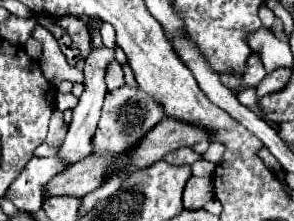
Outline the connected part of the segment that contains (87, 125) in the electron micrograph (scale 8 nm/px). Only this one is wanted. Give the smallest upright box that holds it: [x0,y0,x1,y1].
[58,46,116,162]

